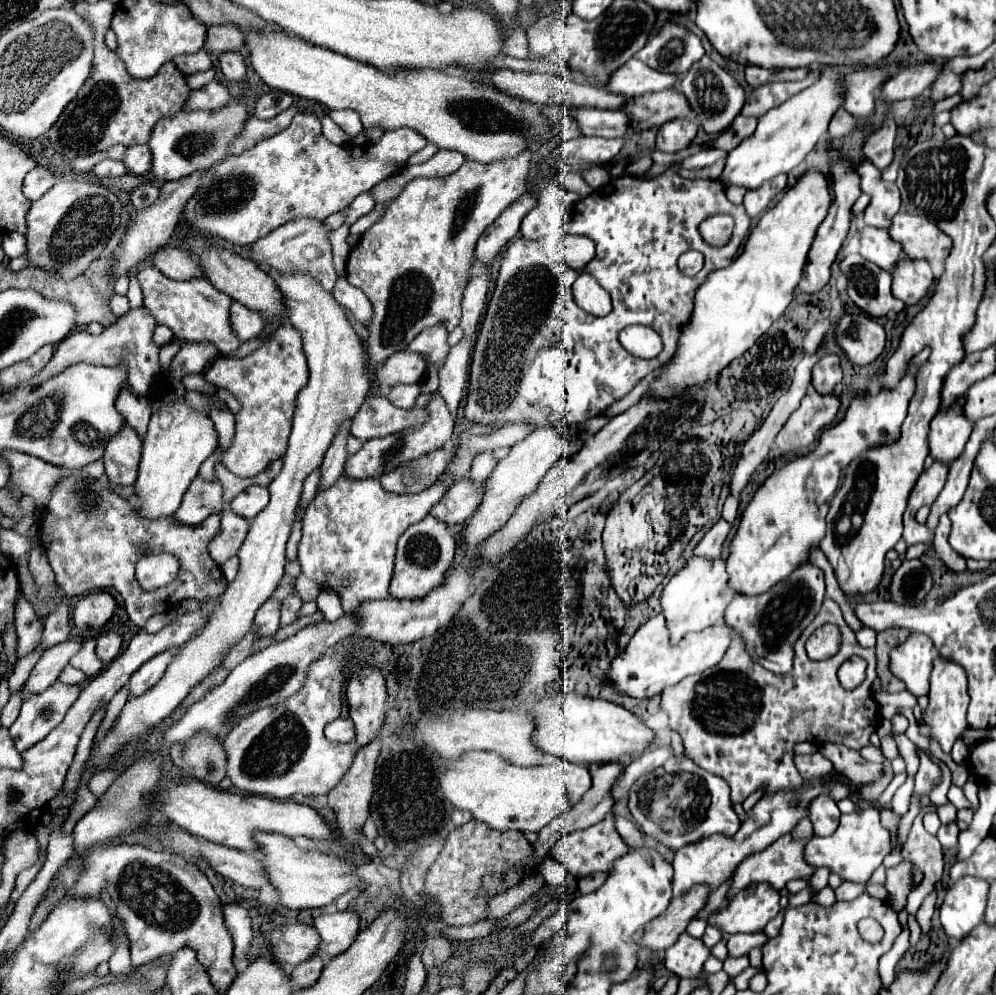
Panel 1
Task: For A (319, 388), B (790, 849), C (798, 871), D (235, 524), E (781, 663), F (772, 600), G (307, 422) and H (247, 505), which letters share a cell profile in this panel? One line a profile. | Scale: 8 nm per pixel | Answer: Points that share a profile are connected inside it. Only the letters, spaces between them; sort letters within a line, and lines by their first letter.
A G
B C
D
E F
H

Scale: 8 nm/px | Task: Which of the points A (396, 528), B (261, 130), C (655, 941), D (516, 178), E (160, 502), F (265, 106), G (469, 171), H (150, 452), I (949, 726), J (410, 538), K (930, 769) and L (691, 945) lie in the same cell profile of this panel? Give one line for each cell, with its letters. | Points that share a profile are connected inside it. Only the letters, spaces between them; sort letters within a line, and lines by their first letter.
A
B
C
D G
E H
F
I
J
K
L

